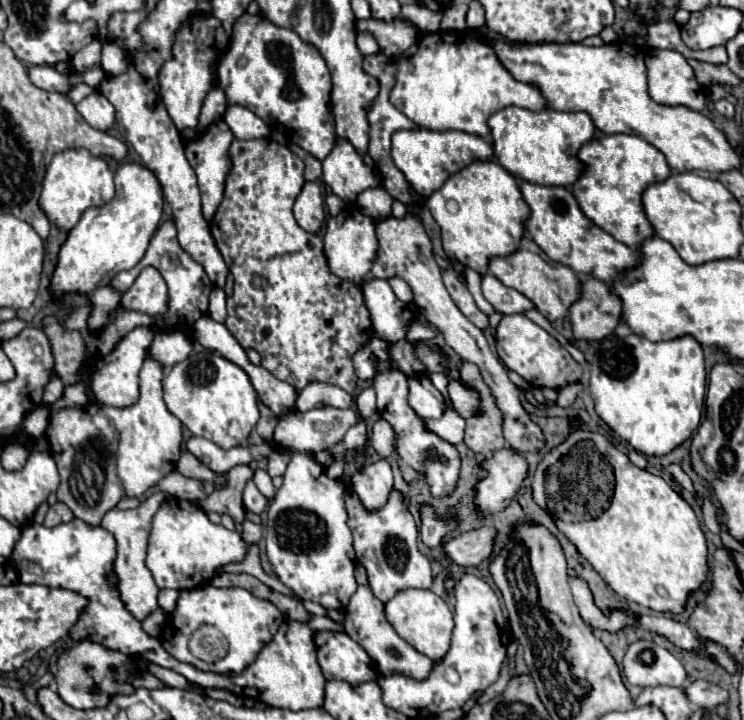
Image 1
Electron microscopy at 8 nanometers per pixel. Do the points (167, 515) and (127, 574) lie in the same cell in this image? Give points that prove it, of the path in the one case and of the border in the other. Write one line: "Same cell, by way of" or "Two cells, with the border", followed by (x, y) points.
Two cells, with the border (159, 589), (145, 561), (147, 558), (151, 523), (167, 495)

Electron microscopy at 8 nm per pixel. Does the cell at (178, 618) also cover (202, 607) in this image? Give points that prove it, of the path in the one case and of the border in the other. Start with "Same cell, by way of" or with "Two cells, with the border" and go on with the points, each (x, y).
Same cell, by way of (187, 608)

